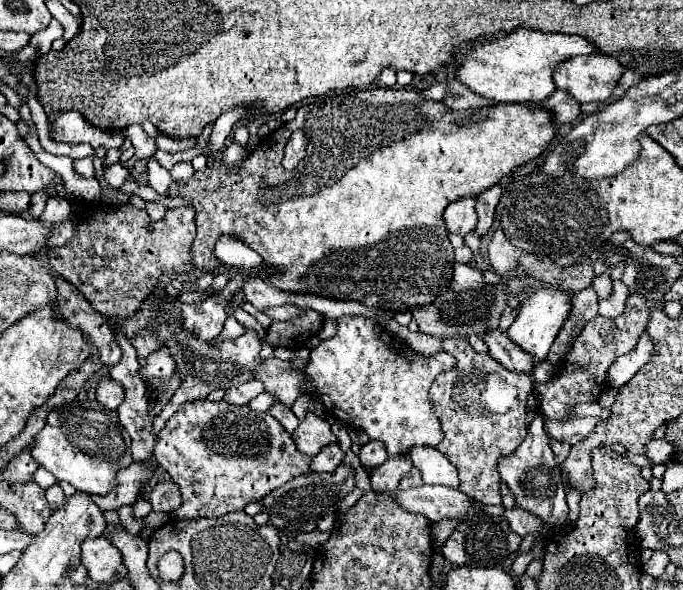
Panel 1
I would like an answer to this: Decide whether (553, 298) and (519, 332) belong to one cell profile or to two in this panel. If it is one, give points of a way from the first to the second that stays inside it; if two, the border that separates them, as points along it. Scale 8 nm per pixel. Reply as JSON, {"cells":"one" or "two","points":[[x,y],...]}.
{"cells":"one","points":[[542,315]]}

